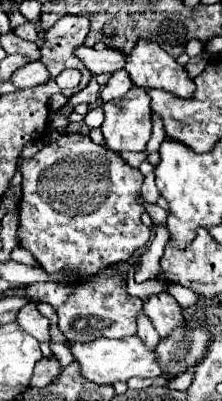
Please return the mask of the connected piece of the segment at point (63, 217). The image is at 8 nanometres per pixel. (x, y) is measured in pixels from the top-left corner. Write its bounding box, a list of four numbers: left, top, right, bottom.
[18,133,150,277]

